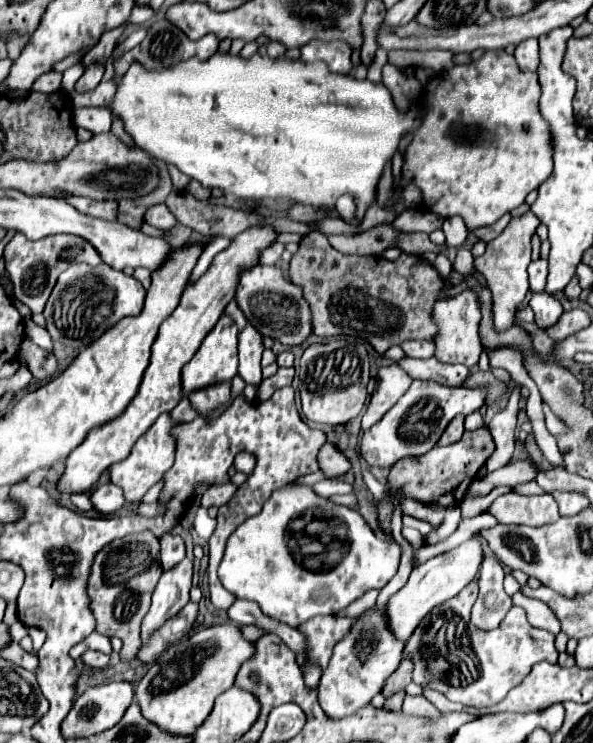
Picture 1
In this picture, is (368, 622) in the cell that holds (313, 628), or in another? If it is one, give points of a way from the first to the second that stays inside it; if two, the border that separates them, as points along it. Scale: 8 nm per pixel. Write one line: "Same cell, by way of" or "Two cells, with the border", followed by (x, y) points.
Two cells, with the border (322, 672), (325, 671), (331, 660), (335, 645), (341, 639), (344, 639), (344, 636), (348, 635), (352, 624), (357, 619)

